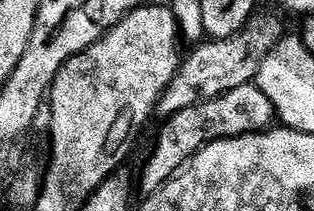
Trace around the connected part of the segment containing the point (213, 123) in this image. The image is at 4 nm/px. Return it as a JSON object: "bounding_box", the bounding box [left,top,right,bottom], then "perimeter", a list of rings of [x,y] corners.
{"bounding_box":[140,83,275,194],"perimeter":[[[257,83],[236,86],[236,90],[228,90],[228,94],[212,98],[212,102],[200,102],[196,106],[188,106],[188,110],[180,110],[180,114],[165,121],[166,126],[146,160],[146,169],[143,170],[142,176],[140,172],[141,191],[143,188],[143,193],[149,194],[160,190],[160,186],[164,186],[178,175],[205,144],[253,132],[265,132],[275,120],[272,102],[268,102],[264,90],[260,90]]]}

